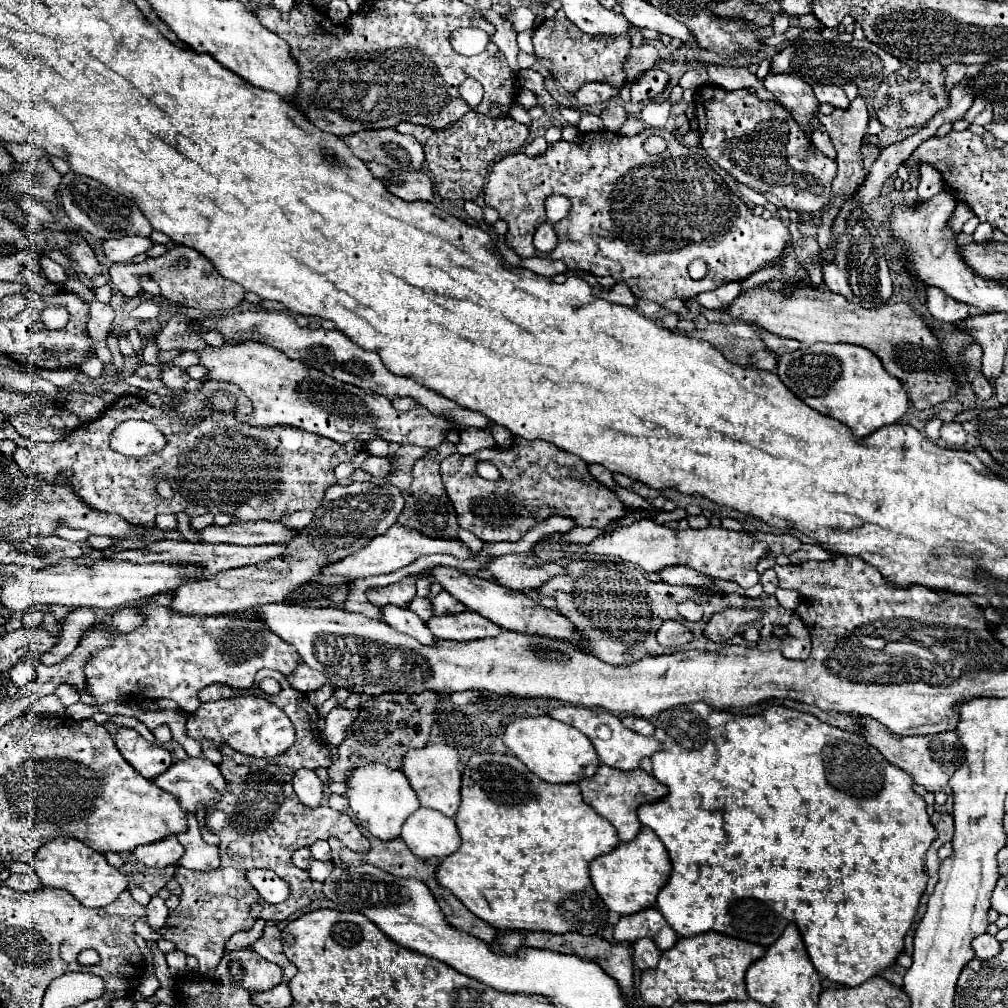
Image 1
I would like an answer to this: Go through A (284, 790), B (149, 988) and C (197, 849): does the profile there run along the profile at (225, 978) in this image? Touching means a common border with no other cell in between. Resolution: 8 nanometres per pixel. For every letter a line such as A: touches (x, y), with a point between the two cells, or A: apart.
A: touches (217, 965)
B: apart
C: apart

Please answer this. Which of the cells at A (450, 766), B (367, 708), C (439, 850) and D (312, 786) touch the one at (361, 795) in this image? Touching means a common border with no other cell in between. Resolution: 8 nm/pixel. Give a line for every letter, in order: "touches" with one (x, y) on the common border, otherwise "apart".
A: touches (411, 787)
B: touches (374, 763)
C: touches (406, 819)
D: apart

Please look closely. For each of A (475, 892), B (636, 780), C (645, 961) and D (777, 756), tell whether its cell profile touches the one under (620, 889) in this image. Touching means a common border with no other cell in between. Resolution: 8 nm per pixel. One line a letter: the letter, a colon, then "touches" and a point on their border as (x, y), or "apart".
A: touches (591, 880)
B: touches (633, 838)
C: apart
D: touches (669, 859)

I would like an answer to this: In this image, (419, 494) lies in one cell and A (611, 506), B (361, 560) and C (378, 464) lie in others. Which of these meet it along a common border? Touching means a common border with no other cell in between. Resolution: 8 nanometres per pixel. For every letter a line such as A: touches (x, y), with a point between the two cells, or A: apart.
A: touches (445, 488)
B: touches (424, 533)
C: apart

